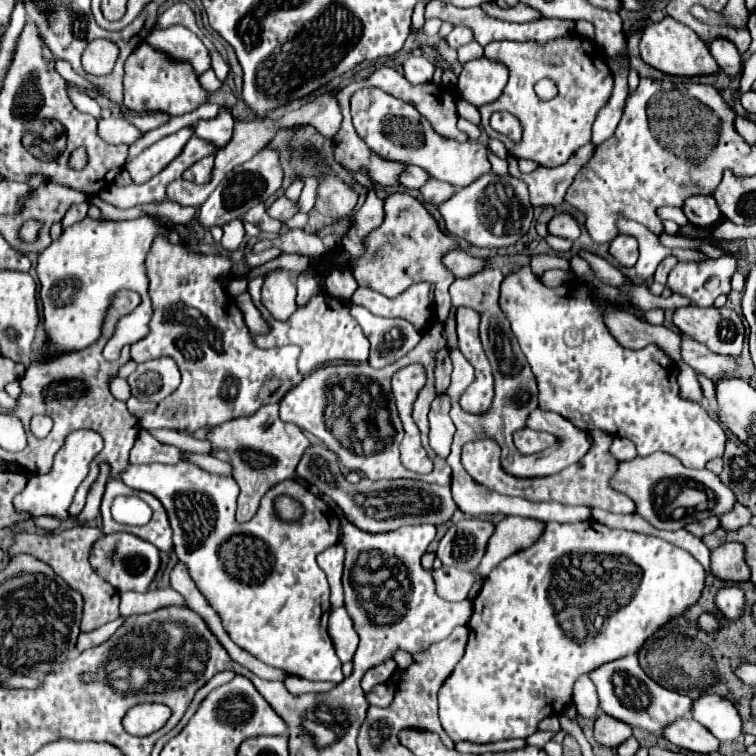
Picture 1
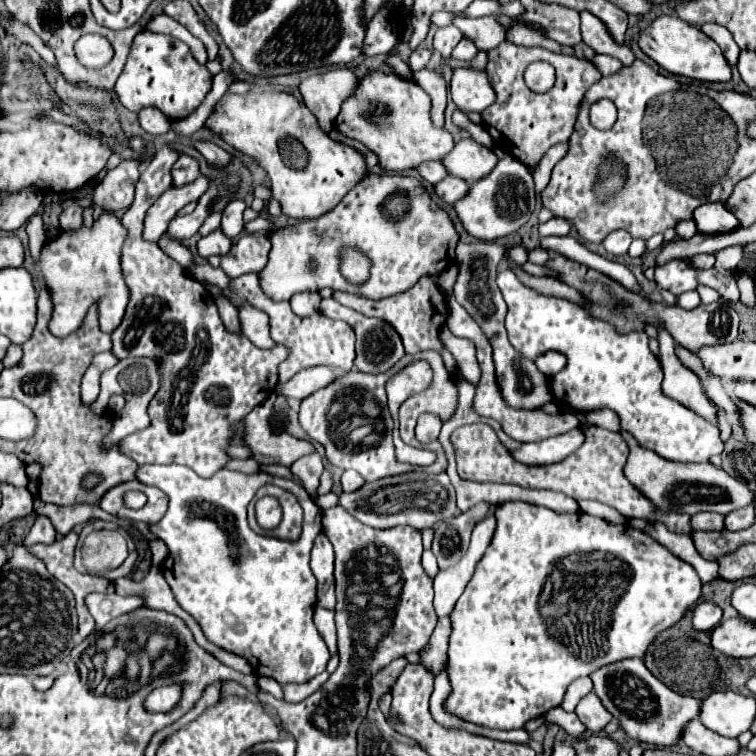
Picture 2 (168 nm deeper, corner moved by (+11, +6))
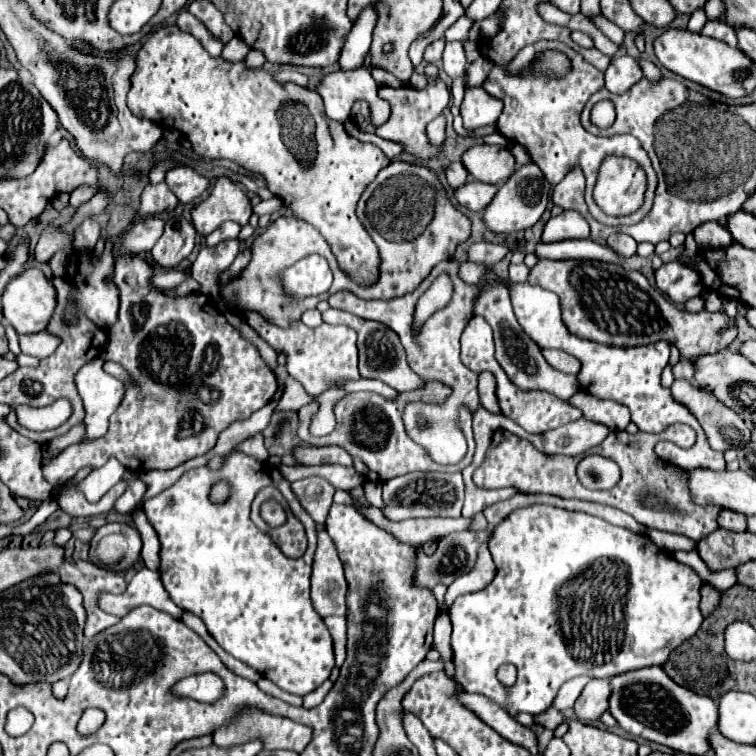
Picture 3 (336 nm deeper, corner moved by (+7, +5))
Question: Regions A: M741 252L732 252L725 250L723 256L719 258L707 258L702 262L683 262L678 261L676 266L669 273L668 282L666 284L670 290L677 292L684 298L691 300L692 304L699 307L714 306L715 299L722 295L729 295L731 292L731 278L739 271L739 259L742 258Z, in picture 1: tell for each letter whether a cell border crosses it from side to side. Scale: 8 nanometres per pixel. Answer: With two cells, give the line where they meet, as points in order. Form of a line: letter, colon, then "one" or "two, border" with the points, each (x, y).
A: one

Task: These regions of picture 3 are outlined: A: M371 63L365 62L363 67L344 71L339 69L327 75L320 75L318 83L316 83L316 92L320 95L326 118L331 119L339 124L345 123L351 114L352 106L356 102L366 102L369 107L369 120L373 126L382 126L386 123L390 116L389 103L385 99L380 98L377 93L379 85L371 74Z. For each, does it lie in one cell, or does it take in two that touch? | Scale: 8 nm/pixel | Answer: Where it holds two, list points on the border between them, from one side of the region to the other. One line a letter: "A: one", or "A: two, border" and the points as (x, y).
A: one

